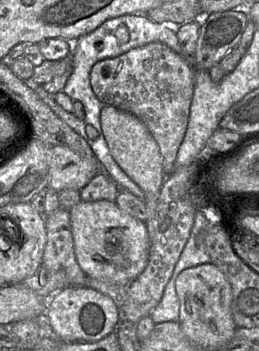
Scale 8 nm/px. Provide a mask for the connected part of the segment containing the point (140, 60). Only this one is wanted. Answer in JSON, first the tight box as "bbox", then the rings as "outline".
{"bbox":[90,42,194,178],"outline":[[[151,42],[117,57],[100,60],[90,71],[91,87],[102,103],[127,111],[146,125],[159,146],[165,178],[174,169],[187,129],[194,71],[188,58],[161,42]]]}

